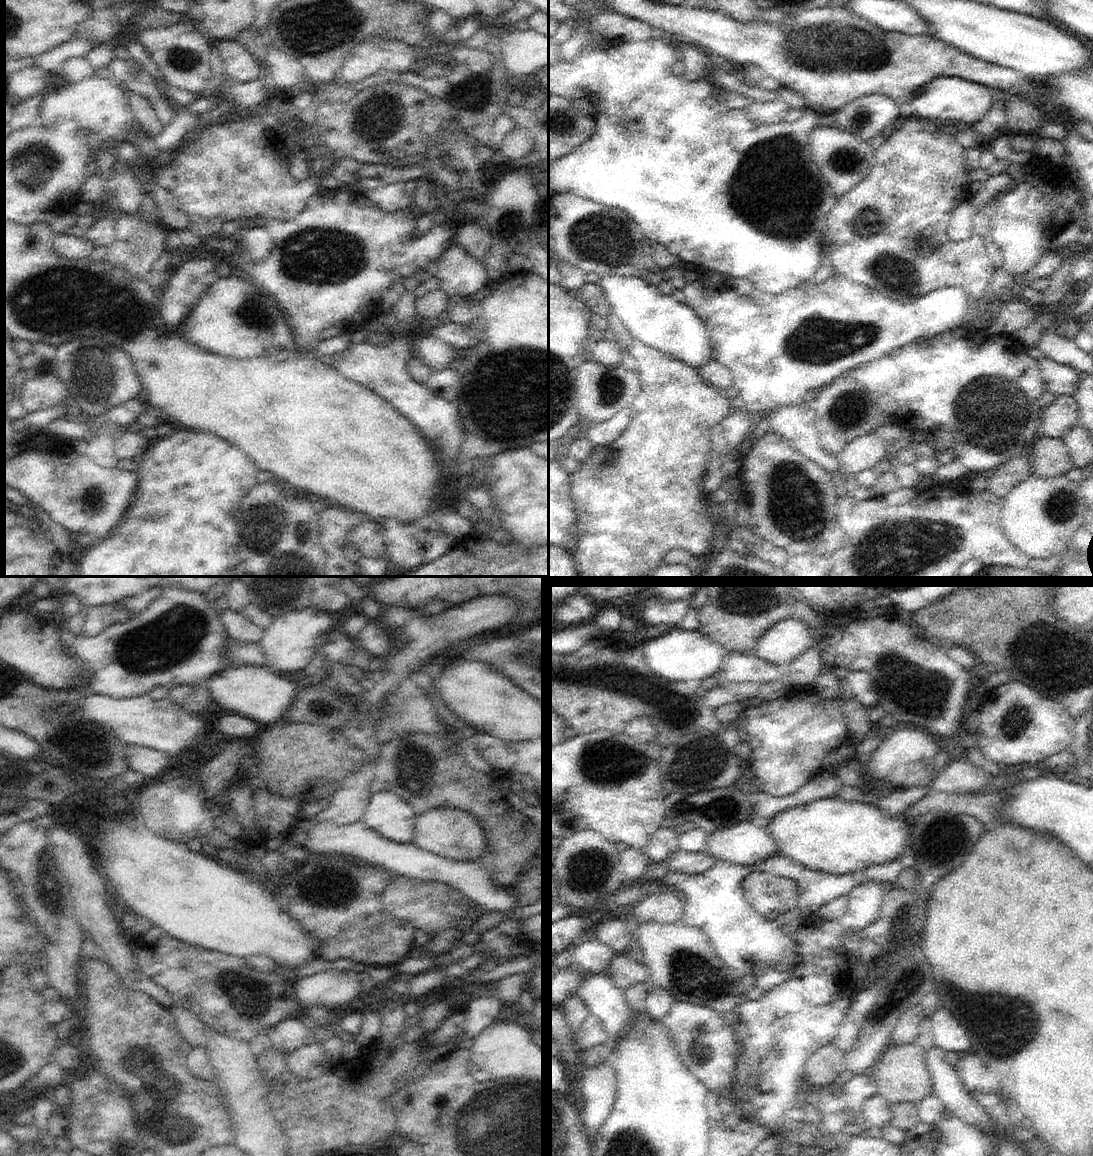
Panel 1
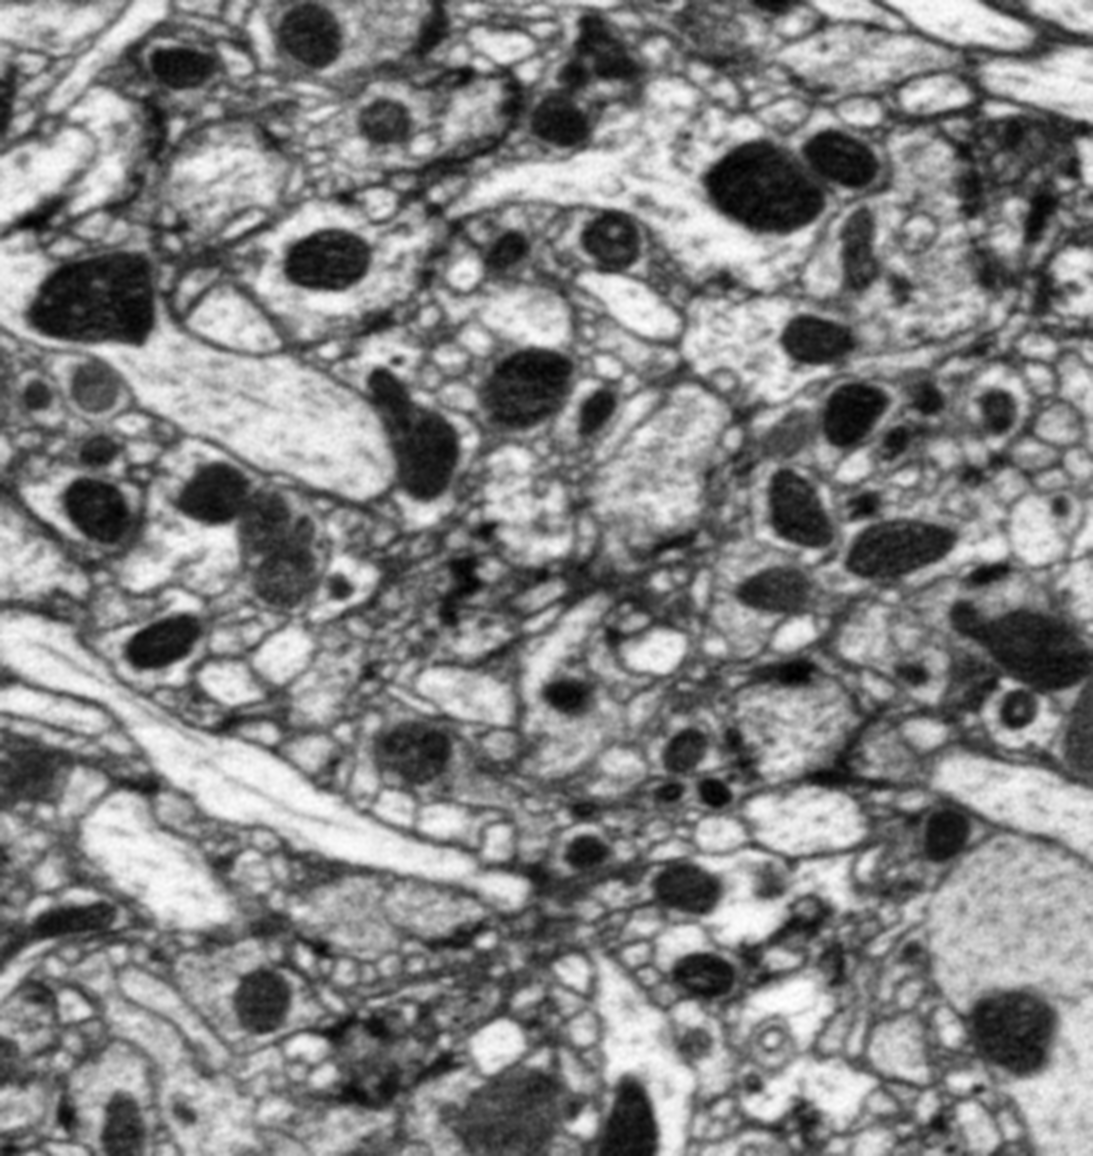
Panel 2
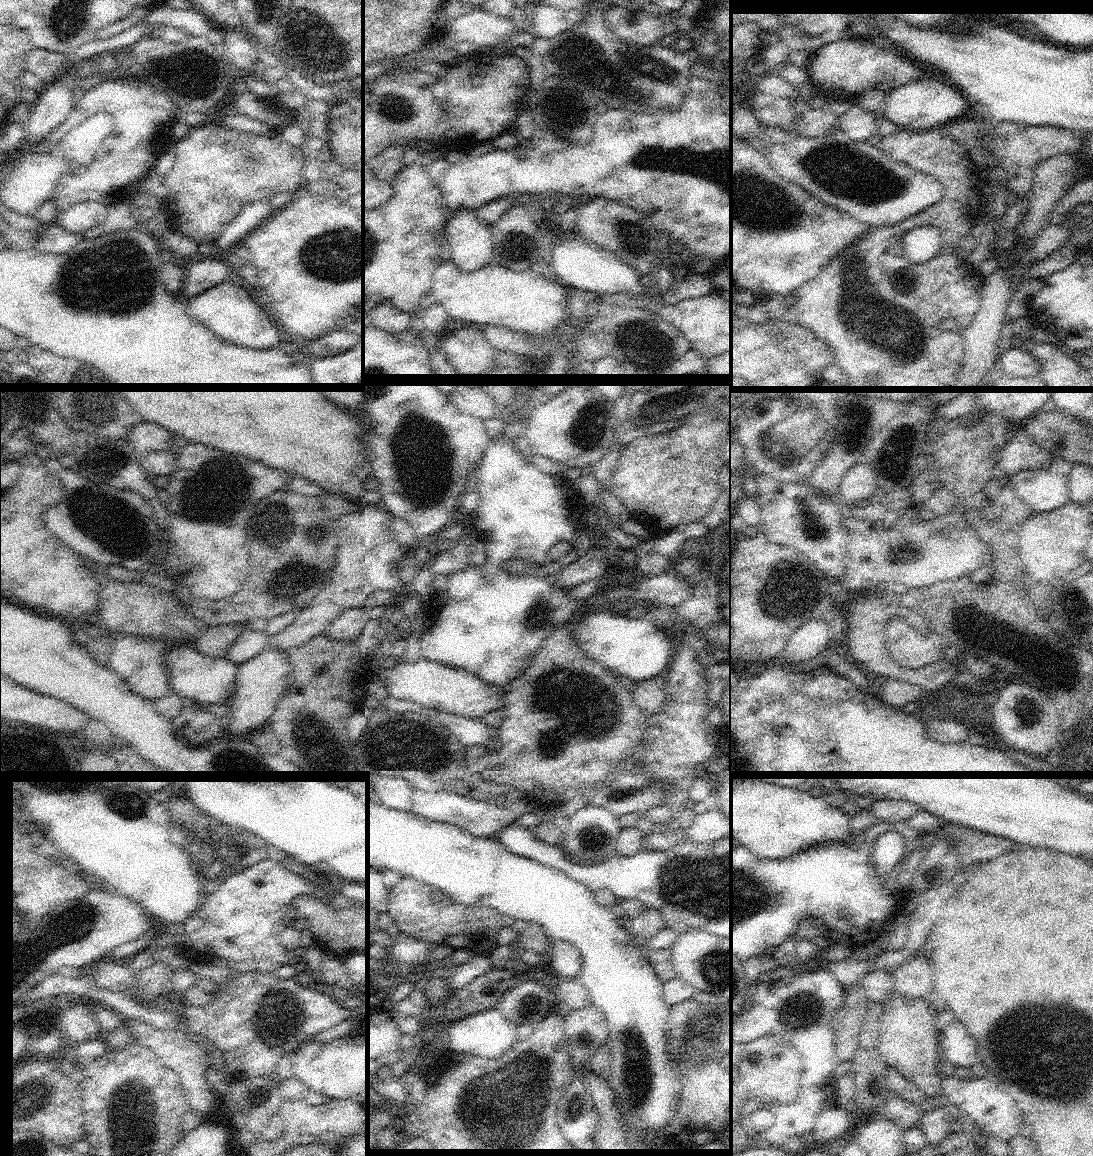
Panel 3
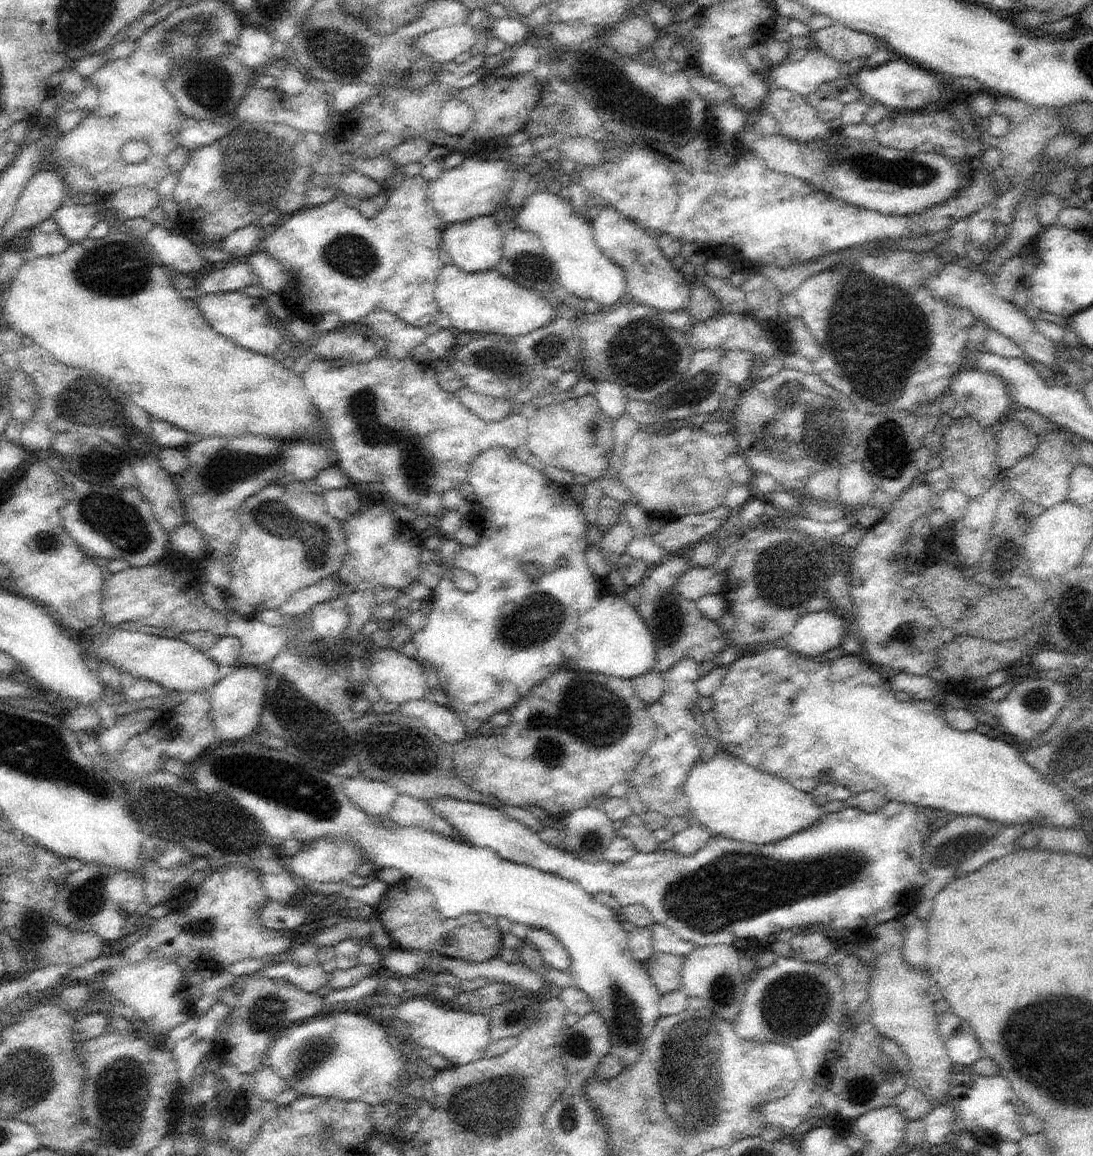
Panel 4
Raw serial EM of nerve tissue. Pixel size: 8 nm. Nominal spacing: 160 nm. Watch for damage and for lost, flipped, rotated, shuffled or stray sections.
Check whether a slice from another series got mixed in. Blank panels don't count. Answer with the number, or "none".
none

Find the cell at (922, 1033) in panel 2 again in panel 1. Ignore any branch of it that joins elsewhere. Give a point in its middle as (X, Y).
(902, 1073)

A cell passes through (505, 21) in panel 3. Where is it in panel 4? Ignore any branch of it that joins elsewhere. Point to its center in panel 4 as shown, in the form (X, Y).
(443, 45)

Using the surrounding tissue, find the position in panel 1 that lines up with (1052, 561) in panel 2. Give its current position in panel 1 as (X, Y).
(1055, 559)

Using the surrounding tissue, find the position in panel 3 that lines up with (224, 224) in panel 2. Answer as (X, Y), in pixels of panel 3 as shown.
(220, 221)

